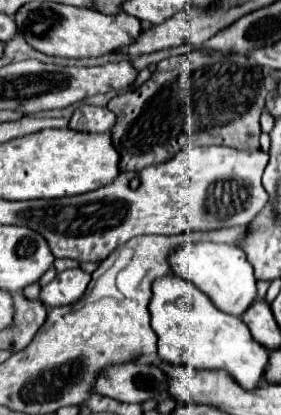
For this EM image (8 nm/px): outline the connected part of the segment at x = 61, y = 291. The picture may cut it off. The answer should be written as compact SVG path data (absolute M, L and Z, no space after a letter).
M80 268L64 270L64 272L56 274L56 278L42 288L40 300L48 308L76 302L88 288L88 282L90 282L90 274L86 274L84 270L80 270Z

